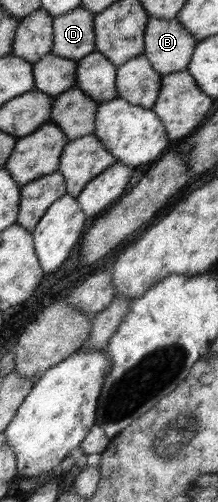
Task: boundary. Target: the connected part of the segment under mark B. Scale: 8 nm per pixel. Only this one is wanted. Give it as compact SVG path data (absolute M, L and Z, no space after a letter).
M151 18L145 28L144 42L143 55L151 62L154 70L164 76L186 69L199 40L177 18Z

